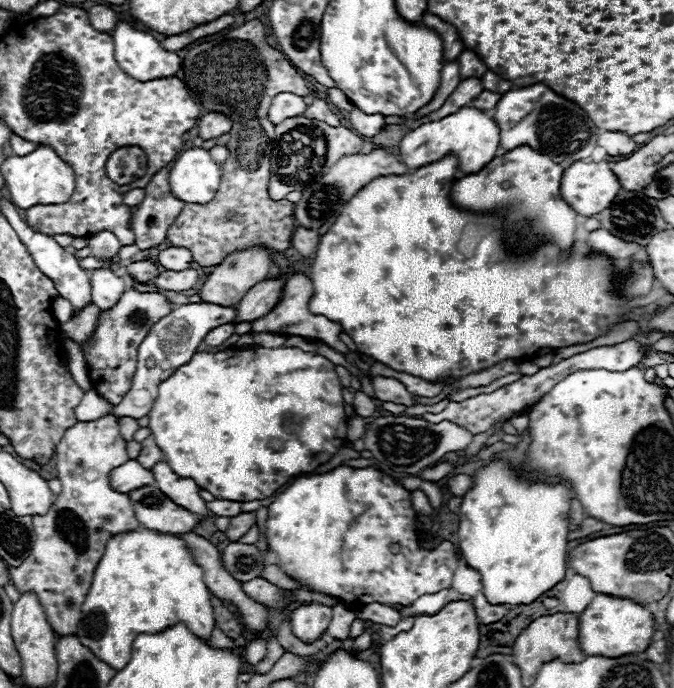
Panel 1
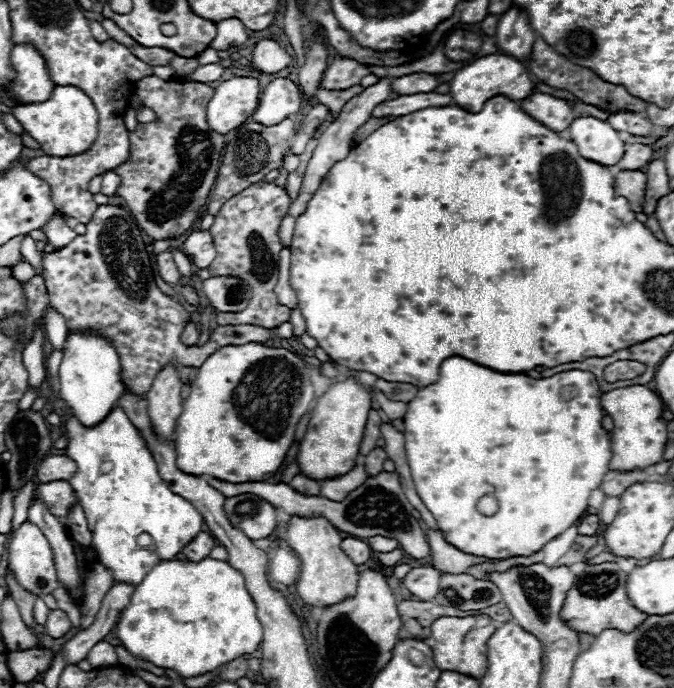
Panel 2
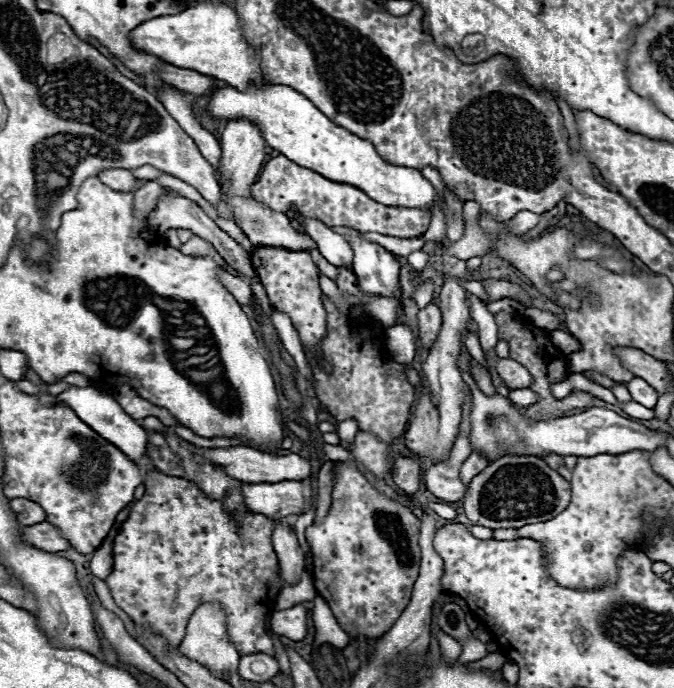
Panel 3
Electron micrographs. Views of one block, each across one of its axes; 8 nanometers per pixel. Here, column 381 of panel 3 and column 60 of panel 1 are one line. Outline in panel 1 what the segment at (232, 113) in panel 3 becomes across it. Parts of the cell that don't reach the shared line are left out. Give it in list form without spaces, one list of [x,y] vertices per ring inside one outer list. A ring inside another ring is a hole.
[[[40,144],[36,150],[32,150],[26,156],[18,156],[12,154],[4,160],[2,164],[2,176],[4,182],[8,186],[10,192],[10,200],[18,206],[18,208],[30,208],[34,204],[62,204],[66,202],[72,192],[74,192],[74,170],[68,162],[64,162],[54,148]]]

